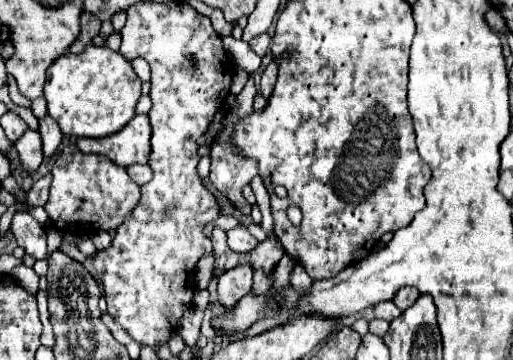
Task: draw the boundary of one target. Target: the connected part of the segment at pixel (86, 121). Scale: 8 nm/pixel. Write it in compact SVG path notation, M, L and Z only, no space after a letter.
M88 44L80 54L64 54L48 68L48 80L44 86L44 98L48 102L48 114L60 124L62 132L68 136L86 136L86 138L102 138L122 130L130 118L134 118L136 104L142 96L140 78L134 74L130 62L120 54L106 46Z

